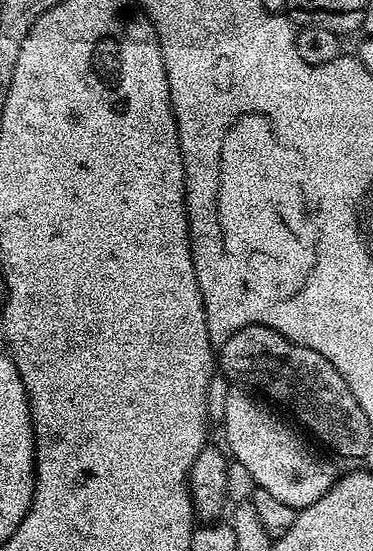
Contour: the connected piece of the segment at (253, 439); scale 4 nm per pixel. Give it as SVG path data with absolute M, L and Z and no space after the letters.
M233 390L227 398L223 429L229 443L228 455L247 466L258 488L268 490L286 506L300 510L311 506L311 502L319 502L319 498L331 490L338 473L325 472L324 462L309 449L310 441L288 419L280 420L268 403L252 400L248 395L252 396L245 390Z

